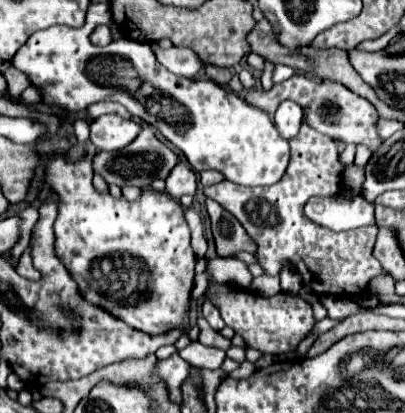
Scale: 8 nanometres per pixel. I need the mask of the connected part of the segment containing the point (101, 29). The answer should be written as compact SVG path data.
M97 26L89 38L95 46L107 46L109 42L113 42L113 32L109 26Z

